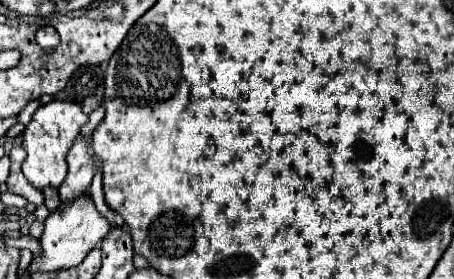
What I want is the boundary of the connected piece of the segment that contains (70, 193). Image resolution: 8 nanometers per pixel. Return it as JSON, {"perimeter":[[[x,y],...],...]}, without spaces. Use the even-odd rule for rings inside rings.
{"perimeter":[[[77,135],[73,147],[69,149],[67,163],[69,163],[69,175],[65,183],[61,183],[59,191],[59,197],[65,203],[81,195],[81,189],[87,191],[95,173],[99,171],[99,163],[95,161],[93,155],[89,155],[89,137]]]}

